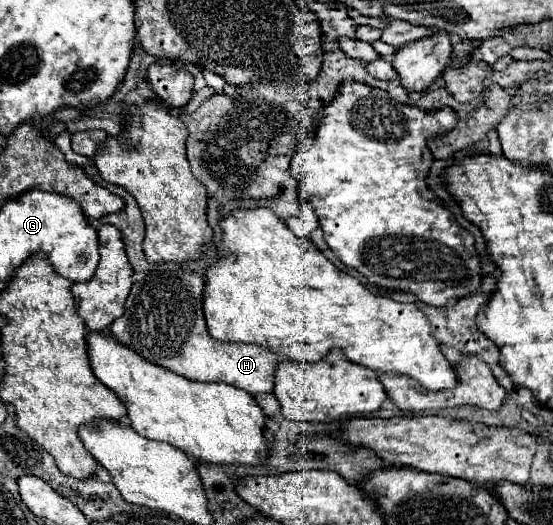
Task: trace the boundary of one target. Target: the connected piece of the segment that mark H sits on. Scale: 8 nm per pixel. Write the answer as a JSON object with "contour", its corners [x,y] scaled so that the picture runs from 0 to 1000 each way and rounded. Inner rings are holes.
{"contour":[[[289,509],[282,516],[271,516],[257,535],[246,535],[239,543],[239,554],[228,570],[228,592],[221,604],[213,604],[199,619],[199,630],[217,653],[242,665],[253,680],[271,684],[275,691],[300,699],[336,722],[412,730],[412,733],[423,733],[423,737],[448,745],[452,752],[492,749],[503,676],[492,672],[488,665],[467,661],[467,657],[401,653],[401,650],[383,646],[376,638],[369,596],[365,596],[365,554],[369,554],[369,543],[365,543],[362,520],[351,520],[351,516],[340,516],[329,509]]]}

